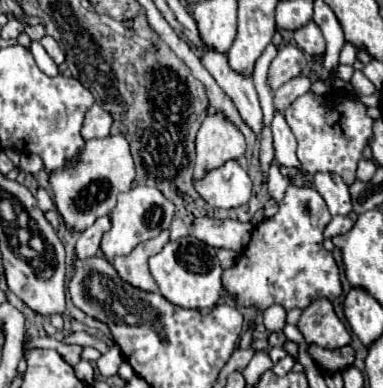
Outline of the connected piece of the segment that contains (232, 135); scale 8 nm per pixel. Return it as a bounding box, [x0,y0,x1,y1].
[193,113,245,179]

